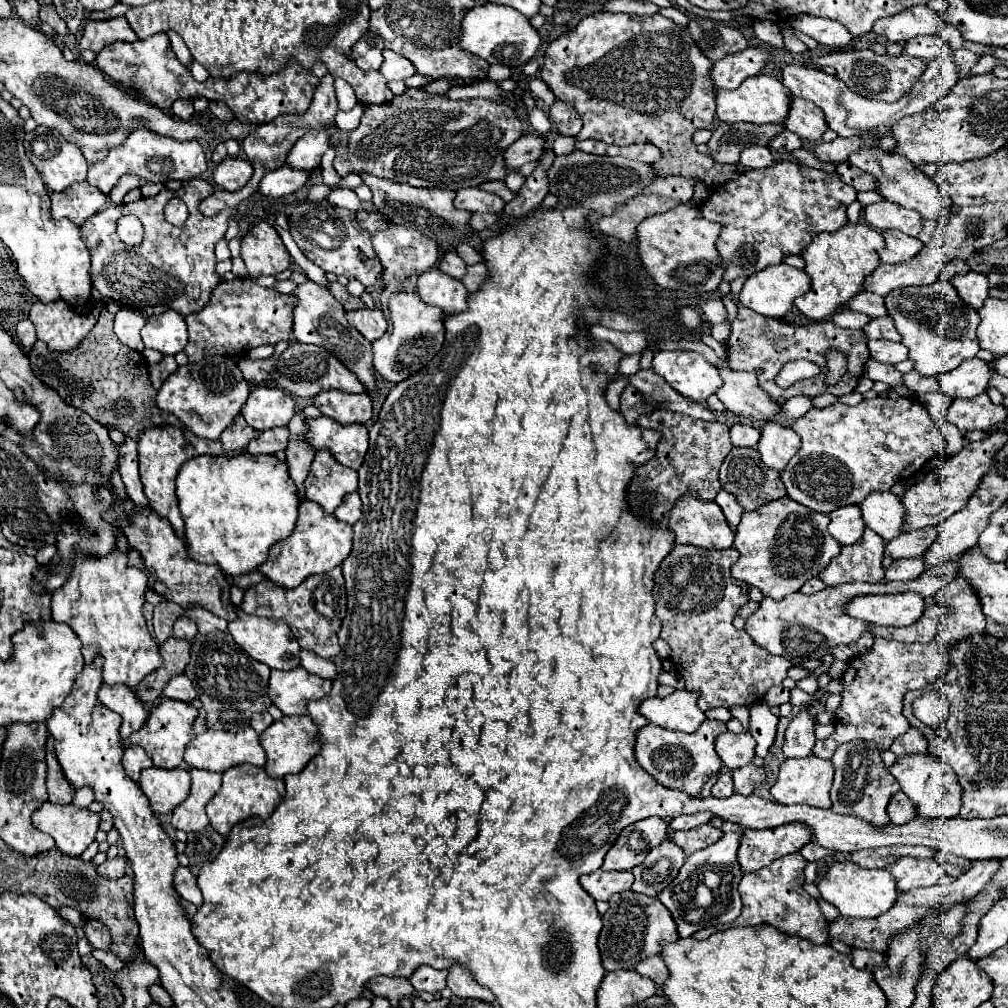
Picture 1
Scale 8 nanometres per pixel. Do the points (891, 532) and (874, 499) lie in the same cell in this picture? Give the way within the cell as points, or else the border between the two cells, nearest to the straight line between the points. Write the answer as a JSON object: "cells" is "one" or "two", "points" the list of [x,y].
{"cells":"one","points":[[881,526]]}

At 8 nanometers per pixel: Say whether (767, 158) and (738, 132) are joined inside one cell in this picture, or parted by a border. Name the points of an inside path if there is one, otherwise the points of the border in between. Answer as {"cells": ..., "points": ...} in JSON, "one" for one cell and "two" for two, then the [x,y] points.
{"cells":"two","points":[[739,163],[741,153],[745,150],[745,147],[750,147],[751,145],[762,145],[768,147]]}

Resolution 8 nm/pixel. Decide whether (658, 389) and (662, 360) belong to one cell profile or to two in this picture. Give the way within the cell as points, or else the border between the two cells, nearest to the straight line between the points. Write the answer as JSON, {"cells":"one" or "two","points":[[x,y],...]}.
{"cells":"two","points":[[651,369],[671,385],[675,391],[683,395],[683,397],[688,397],[697,403],[705,403]]}

